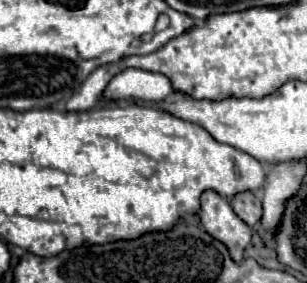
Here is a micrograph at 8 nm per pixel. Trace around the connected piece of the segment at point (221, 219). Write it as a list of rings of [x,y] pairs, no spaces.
[[[207,190],[201,196],[201,212],[199,212],[203,230],[215,240],[223,242],[229,250],[233,262],[243,260],[245,246],[251,240],[251,228],[231,210],[231,204],[219,194]]]

